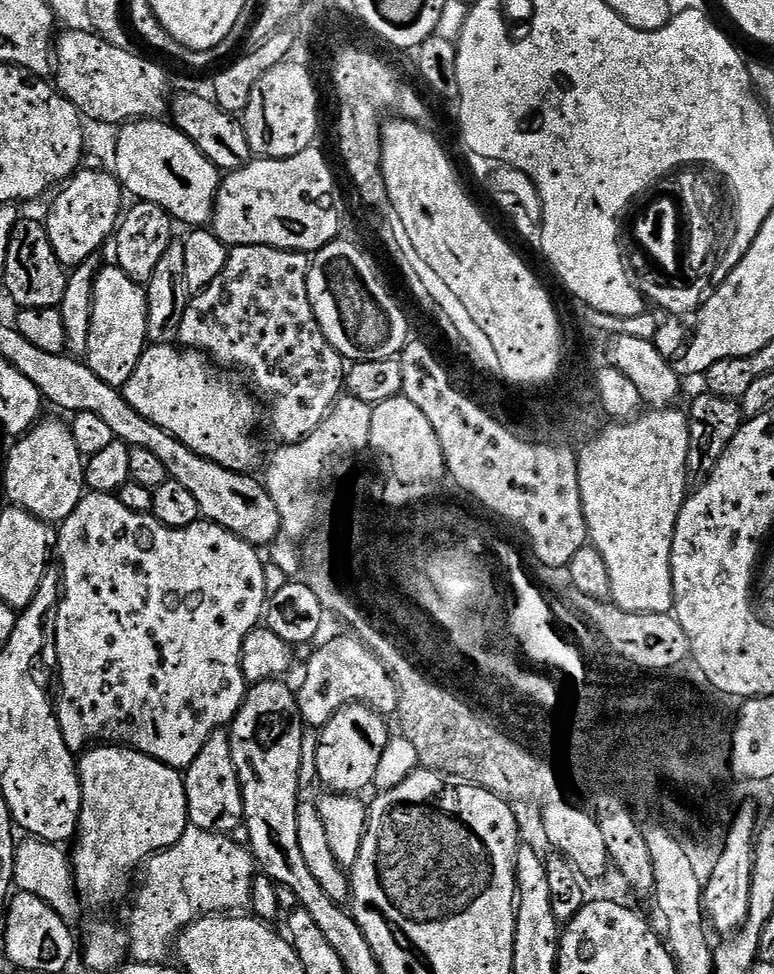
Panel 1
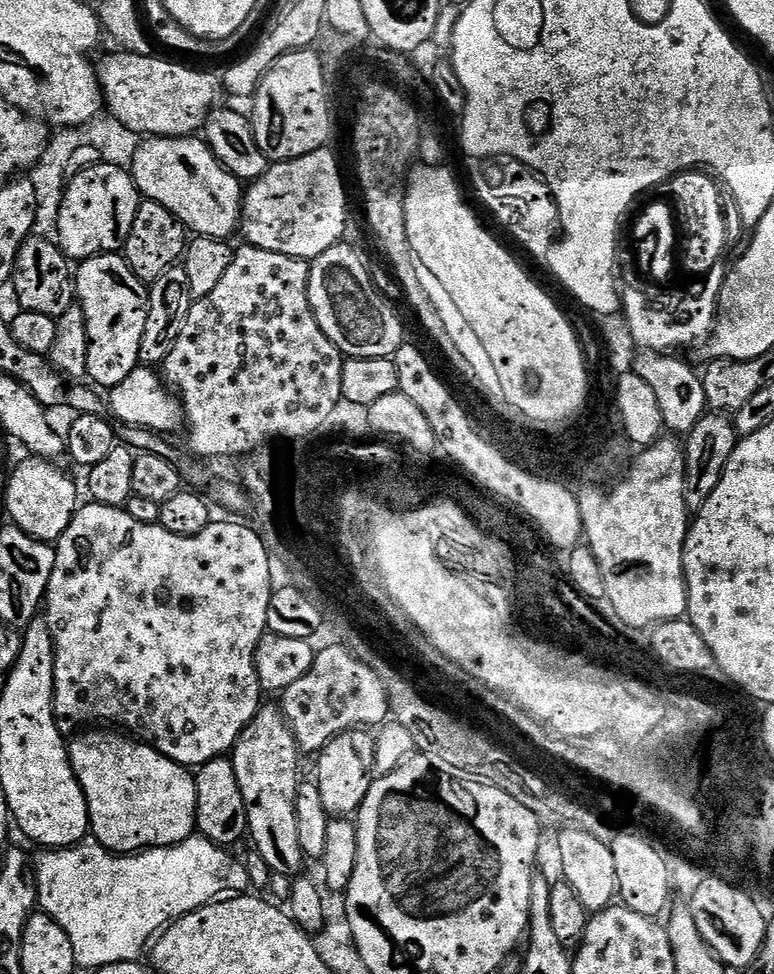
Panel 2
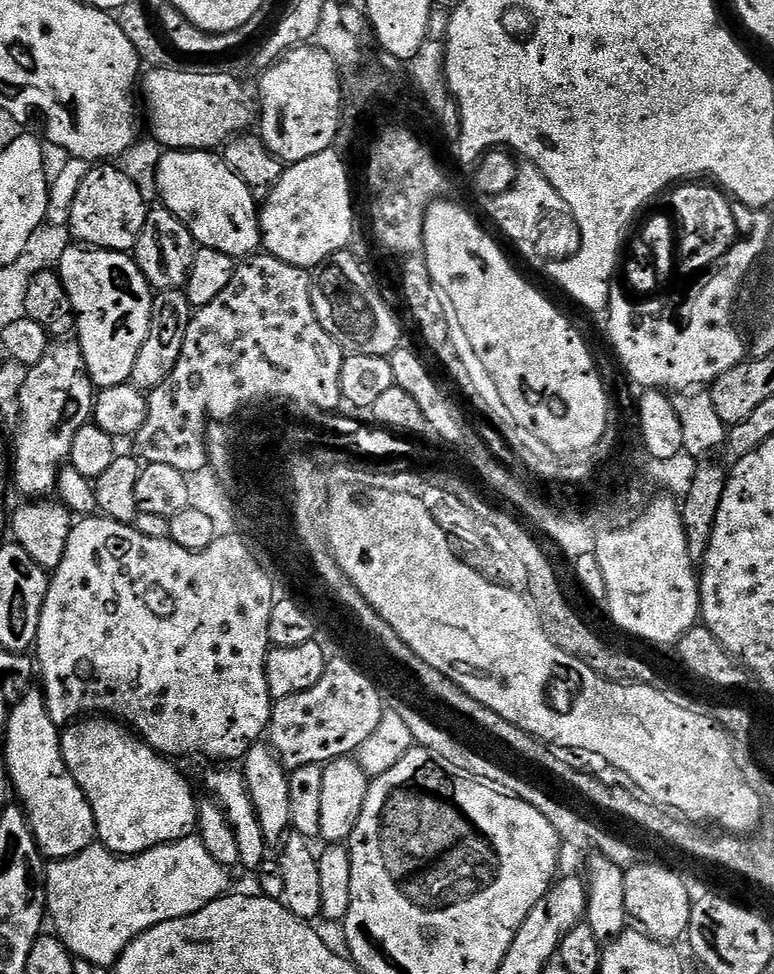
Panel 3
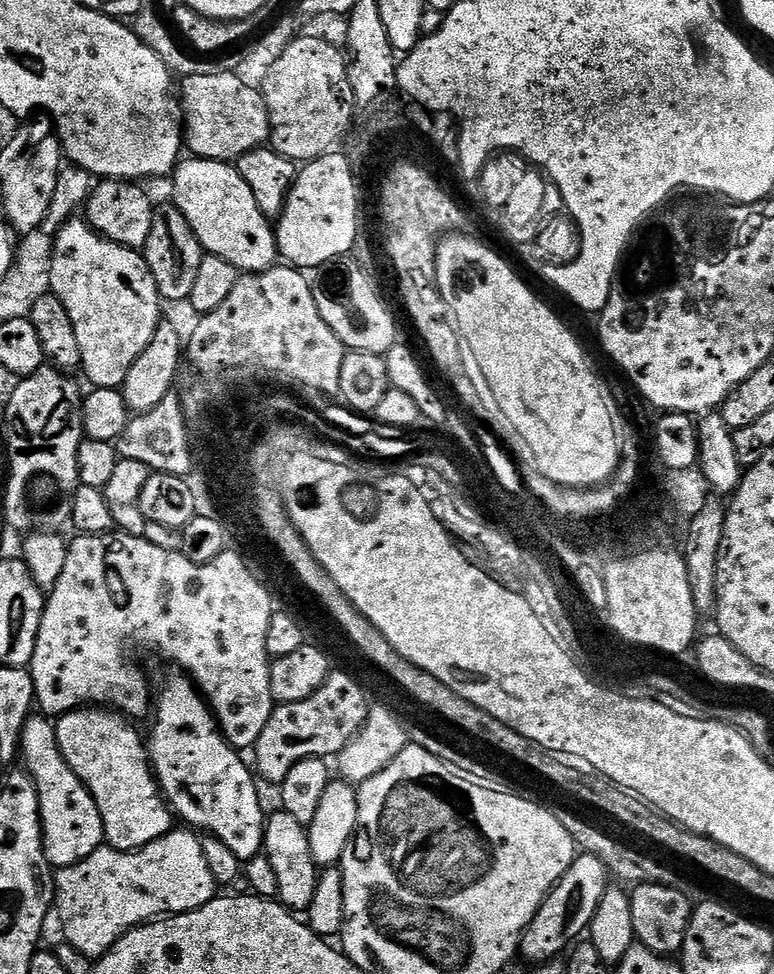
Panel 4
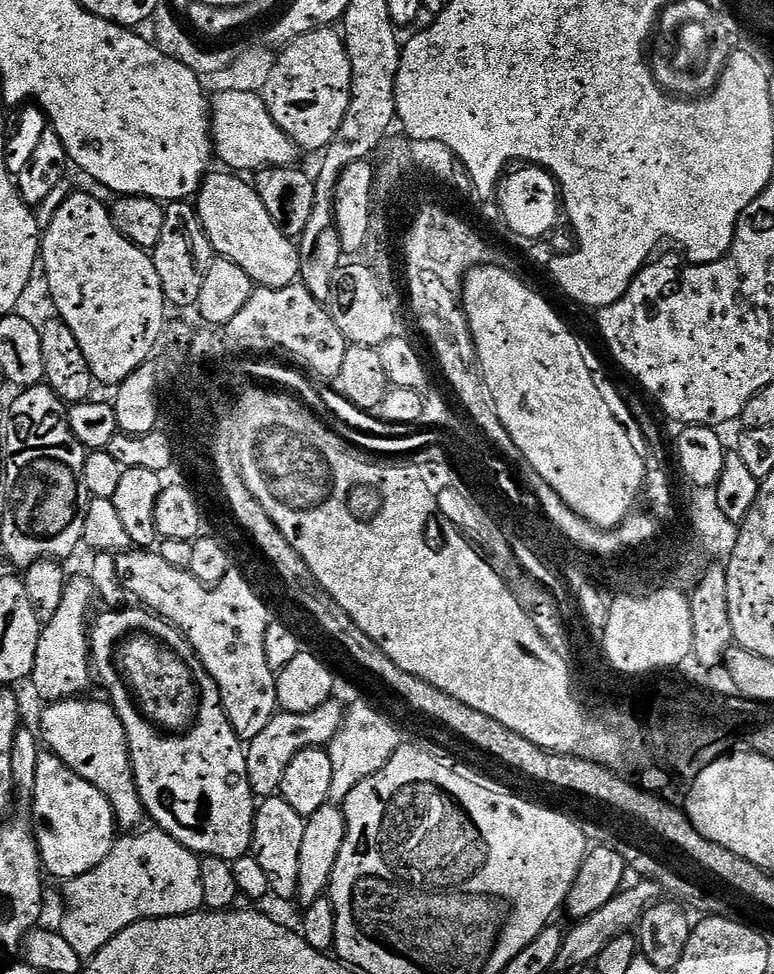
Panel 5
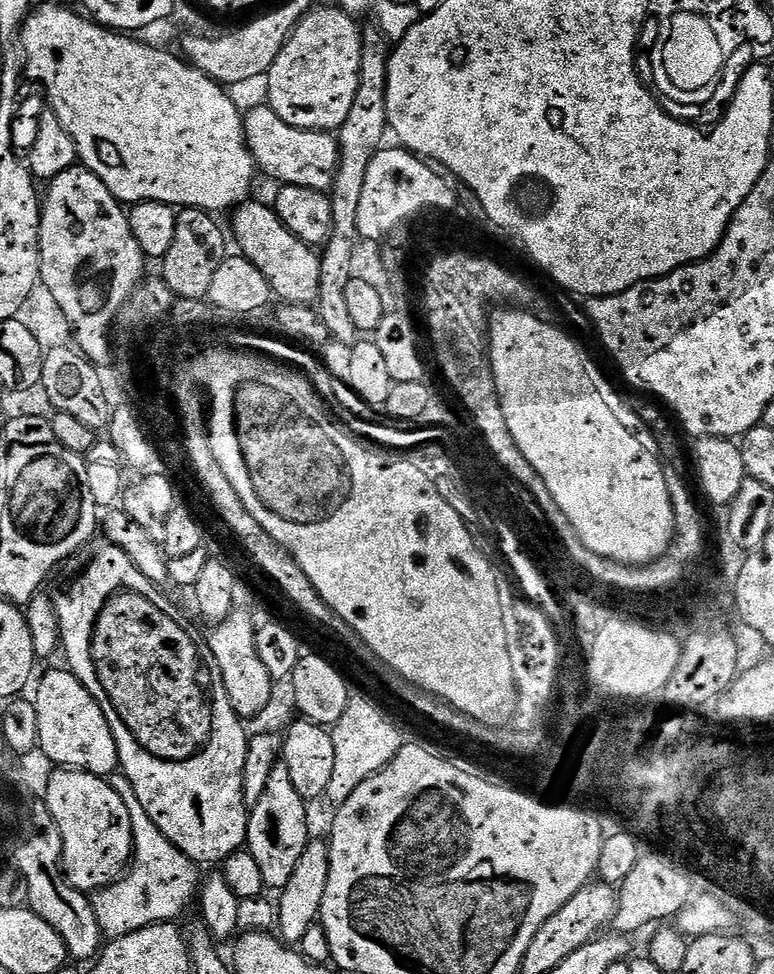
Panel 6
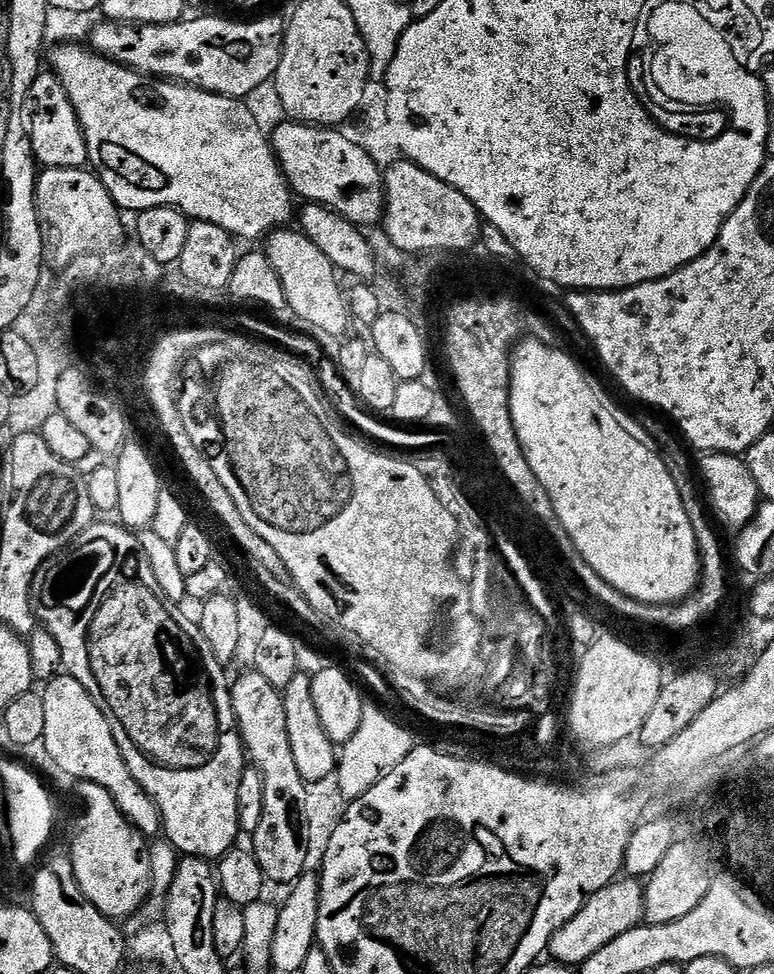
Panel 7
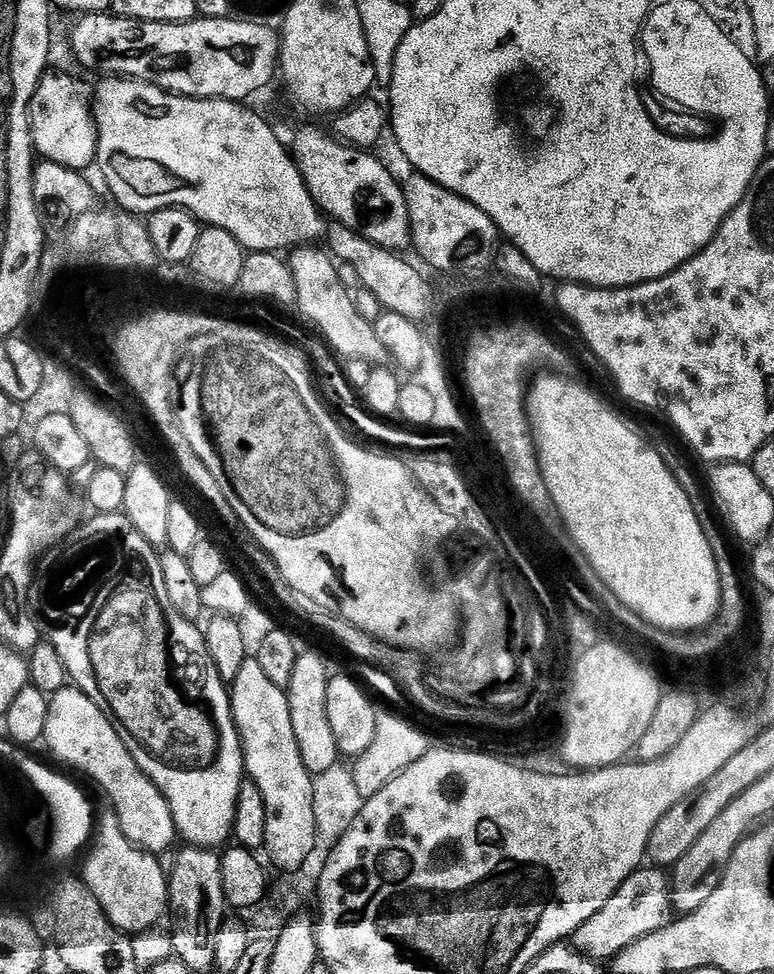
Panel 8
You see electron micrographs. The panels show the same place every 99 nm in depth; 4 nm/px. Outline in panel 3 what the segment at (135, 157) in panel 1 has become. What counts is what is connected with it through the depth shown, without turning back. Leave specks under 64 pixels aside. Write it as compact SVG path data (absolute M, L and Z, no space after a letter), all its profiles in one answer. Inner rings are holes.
M168 150L163 153L156 164L156 186L159 192L159 203L169 208L173 214L190 230L197 245L210 250L218 250L233 258L247 258L259 253L262 248L260 238L260 214L257 197L249 190L248 184L234 174L219 155L211 151L185 152Z

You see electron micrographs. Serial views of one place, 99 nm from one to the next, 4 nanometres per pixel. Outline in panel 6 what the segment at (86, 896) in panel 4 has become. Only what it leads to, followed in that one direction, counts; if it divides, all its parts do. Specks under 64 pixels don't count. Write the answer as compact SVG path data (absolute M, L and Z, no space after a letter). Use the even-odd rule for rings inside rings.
M130 790L123 793L126 810L130 810L132 823L132 862L124 875L115 884L100 889L94 896L96 917L100 923L101 933L105 937L125 936L148 928L151 924L175 921L175 916L184 912L188 903L195 901L202 884L196 861L191 860L142 810L142 802Z

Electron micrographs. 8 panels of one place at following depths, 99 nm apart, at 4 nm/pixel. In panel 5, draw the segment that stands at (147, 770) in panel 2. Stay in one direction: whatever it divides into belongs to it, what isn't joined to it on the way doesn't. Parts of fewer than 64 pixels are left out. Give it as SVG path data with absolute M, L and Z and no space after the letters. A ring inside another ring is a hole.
M88 698L58 700L45 707L48 709L40 720L41 729L39 728L43 743L54 755L62 758L62 762L66 762L66 766L70 766L74 774L86 778L90 786L106 794L121 829L139 829L143 825L140 823L146 820L146 811L132 773L132 754L128 751L126 730L111 703L103 699L84 699Z

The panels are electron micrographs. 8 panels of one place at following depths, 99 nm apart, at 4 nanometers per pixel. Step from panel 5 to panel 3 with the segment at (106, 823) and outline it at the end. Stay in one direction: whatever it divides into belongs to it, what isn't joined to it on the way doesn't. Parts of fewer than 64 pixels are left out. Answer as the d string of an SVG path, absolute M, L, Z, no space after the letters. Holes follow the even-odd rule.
M30 690L14 706L8 723L3 725L4 760L11 787L20 795L19 803L28 816L28 825L41 853L52 860L86 850L97 839L96 823L90 802L74 782L60 753L61 729L46 710L43 691Z

